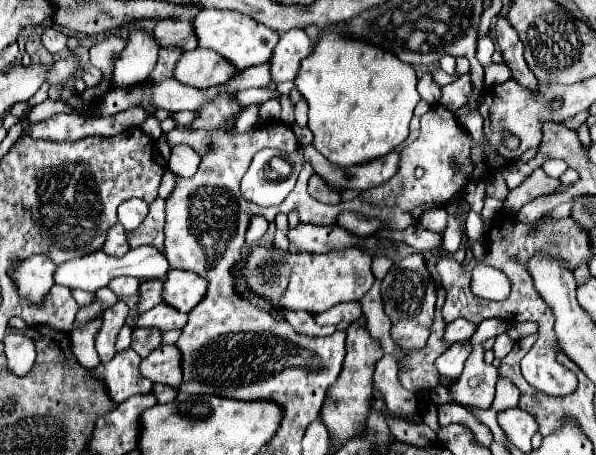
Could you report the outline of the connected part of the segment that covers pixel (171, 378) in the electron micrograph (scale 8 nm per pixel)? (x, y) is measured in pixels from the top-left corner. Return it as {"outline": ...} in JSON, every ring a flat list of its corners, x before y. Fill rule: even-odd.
{"outline":[[176,345,154,349,146,359,142,359,140,373,152,383,178,387,182,383,182,351]]}

